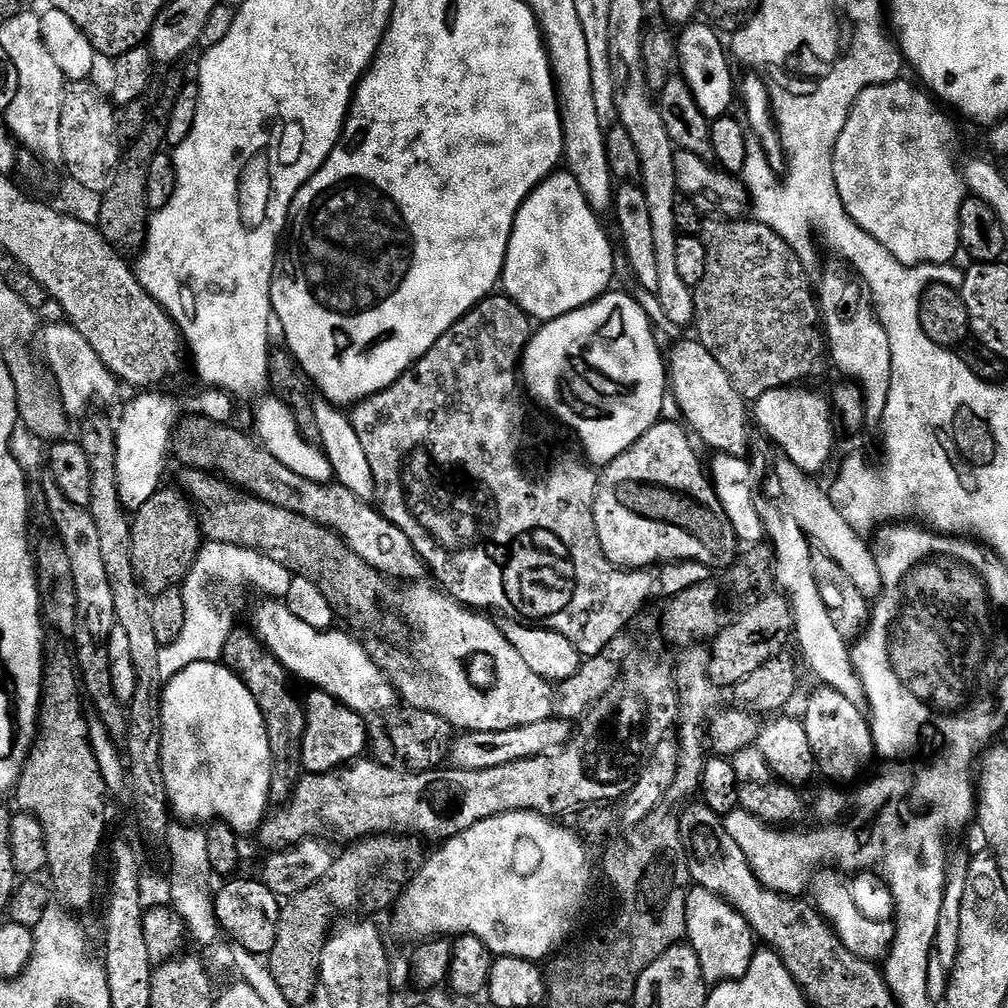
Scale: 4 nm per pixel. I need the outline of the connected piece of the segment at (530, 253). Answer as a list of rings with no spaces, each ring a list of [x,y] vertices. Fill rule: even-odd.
[[[557,170],[524,199],[512,227],[512,237],[506,250],[502,273],[502,292],[526,317],[533,316],[536,322],[557,320],[574,310],[593,304],[599,296],[613,287],[612,271],[616,268],[616,256],[612,244],[600,225],[601,218],[589,203],[584,187],[567,170]]]

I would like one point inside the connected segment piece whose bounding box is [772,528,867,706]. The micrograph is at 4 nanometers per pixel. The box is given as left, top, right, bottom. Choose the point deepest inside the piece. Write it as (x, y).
(827, 653)

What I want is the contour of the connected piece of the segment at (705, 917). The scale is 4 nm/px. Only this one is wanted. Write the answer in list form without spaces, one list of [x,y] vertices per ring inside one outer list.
[[[697,886],[690,888],[684,900],[682,925],[687,932],[687,943],[691,944],[694,954],[698,954],[698,966],[702,966],[704,980],[708,985],[715,986],[742,978],[754,955],[754,933],[748,919],[716,892]]]

